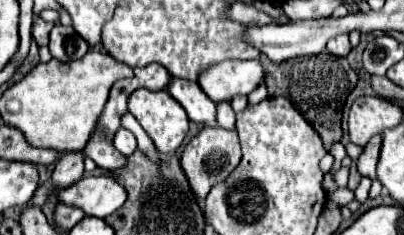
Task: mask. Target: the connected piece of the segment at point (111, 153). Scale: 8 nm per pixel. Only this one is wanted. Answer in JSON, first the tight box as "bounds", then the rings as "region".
{"bounds":[85,127,125,171],"region":[[[95,127],[95,131],[93,131],[93,135],[85,147],[85,155],[91,157],[97,163],[97,167],[101,167],[105,171],[113,171],[113,169],[125,165],[125,157],[115,151],[113,143],[109,143],[103,133],[99,133],[99,127]]]}

